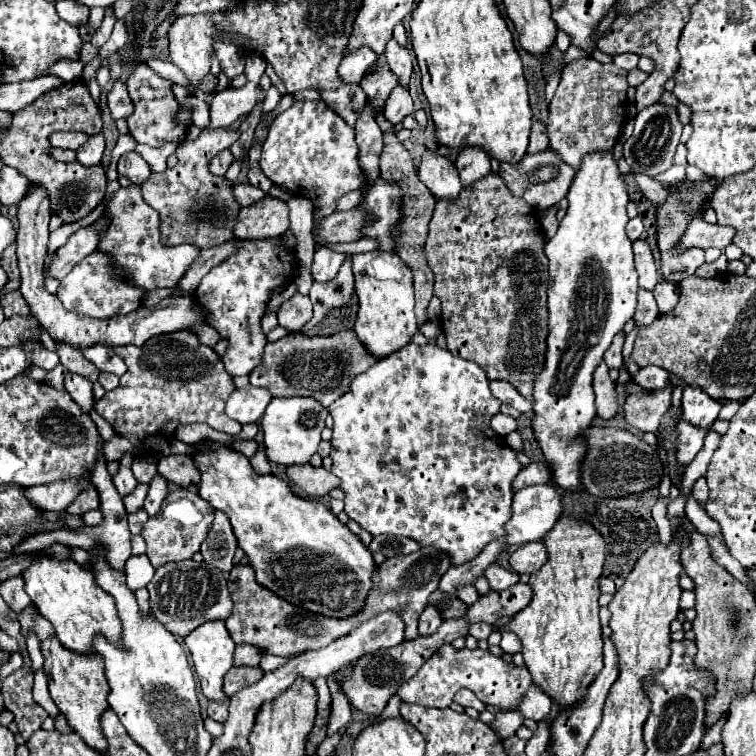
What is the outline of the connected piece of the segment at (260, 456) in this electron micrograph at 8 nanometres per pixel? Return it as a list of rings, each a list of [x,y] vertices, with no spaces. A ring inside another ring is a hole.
[[[259,445],[259,451],[255,453],[255,457],[251,457],[251,465],[253,465],[257,475],[269,475],[271,473],[271,467],[269,467],[269,461],[265,457],[265,447],[263,445]]]

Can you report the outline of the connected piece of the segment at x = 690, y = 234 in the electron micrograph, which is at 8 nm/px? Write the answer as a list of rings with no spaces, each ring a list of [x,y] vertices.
[[[693,215],[689,217],[687,229],[681,235],[677,247],[673,247],[675,255],[681,255],[685,251],[689,251],[689,247],[699,247],[699,249],[725,249],[731,239],[733,239],[733,229],[731,227],[723,227],[723,225],[711,225],[707,223],[701,215]]]

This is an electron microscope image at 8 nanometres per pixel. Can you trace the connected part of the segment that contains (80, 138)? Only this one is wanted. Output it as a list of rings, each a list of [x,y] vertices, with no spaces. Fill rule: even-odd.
[[[53,133],[49,139],[51,139],[51,145],[53,147],[61,147],[61,149],[79,149],[81,145],[85,145],[85,141],[89,141],[91,135],[87,133]]]

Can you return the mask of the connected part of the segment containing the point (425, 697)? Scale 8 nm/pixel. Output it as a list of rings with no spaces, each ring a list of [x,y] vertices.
[[[443,645],[429,657],[429,661],[425,661],[425,665],[419,669],[415,677],[411,677],[409,681],[405,681],[405,685],[401,685],[397,695],[407,703],[445,709],[451,705],[453,695],[465,687],[471,689],[485,705],[497,705],[503,711],[507,711],[521,701],[529,685],[531,677],[527,669],[517,669],[515,665],[503,661],[501,657],[495,657],[491,651],[483,649],[471,651],[467,647],[455,649],[453,645]]]

